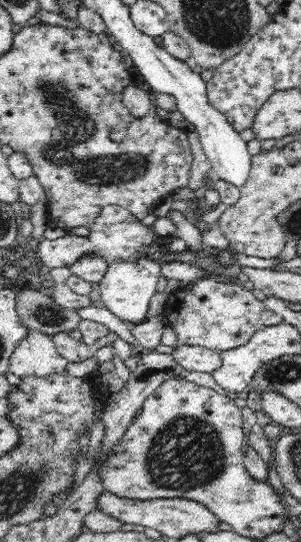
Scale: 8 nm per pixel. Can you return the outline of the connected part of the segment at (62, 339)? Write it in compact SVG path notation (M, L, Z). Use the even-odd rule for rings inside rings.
M110 332L106 337L102 337L100 341L96 341L94 345L86 345L82 341L74 340L68 333L58 333L52 337L58 353L68 361L68 363L82 363L86 359L94 357L97 349L108 345L109 342L119 338Z

